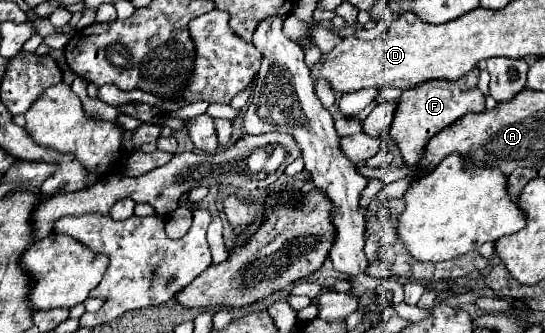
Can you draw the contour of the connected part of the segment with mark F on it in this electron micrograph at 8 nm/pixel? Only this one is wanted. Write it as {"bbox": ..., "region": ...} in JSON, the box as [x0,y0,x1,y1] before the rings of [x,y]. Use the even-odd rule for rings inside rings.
{"bbox":[390,67,486,167],"region":[[[476,67],[472,69],[472,73],[466,73],[466,77],[460,77],[460,81],[426,81],[402,93],[396,117],[390,128],[390,137],[400,147],[404,163],[408,167],[414,167],[424,157],[424,149],[428,141],[444,127],[450,127],[466,113],[480,113],[486,109],[484,95],[476,89],[478,73],[480,71]]]}

